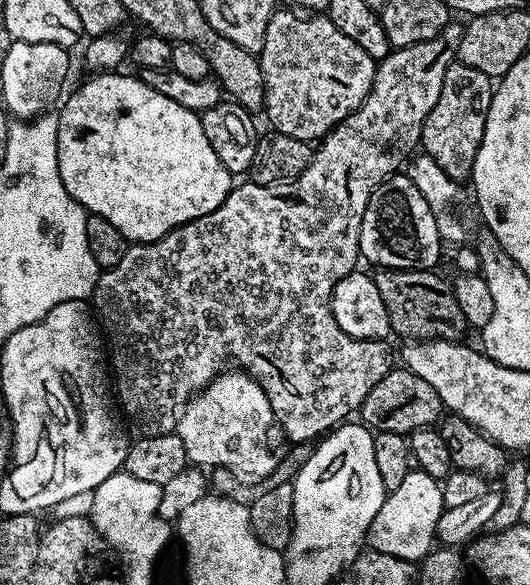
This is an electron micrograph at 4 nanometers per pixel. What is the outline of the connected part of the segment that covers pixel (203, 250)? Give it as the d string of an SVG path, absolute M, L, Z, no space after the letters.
M447 25L433 40L421 40L421 44L392 49L390 54L378 59L373 84L369 88L369 96L345 121L340 122L318 143L317 149L312 153L309 168L305 168L301 176L292 178L290 182L279 182L275 186L258 186L250 180L244 181L244 186L236 185L232 188L227 193L227 199L213 212L187 222L184 226L178 226L175 230L170 230L156 242L128 245L125 256L121 256L120 262L113 264L113 268L100 273L93 295L93 310L97 315L98 325L105 335L105 346L109 351L109 370L113 375L113 390L117 395L118 405L121 410L123 405L128 420L139 429L140 435L161 436L172 433L176 429L183 407L215 379L216 374L228 365L226 362L230 358L236 362L232 363L240 371L246 372L262 388L265 396L269 396L269 404L275 413L278 429L283 429L291 437L292 443L311 442L334 430L344 419L351 416L346 414L351 414L354 410L356 413L362 407L365 396L373 392L373 387L392 370L391 350L387 347L386 341L361 340L341 332L337 320L333 320L331 297L337 280L349 276L349 272L356 269L358 262L355 261L360 261L361 220L365 216L365 208L369 204L371 194L383 181L400 169L399 150L391 146L391 142L396 142L403 150L409 149L413 144L416 145L423 131L425 116L429 116L433 104L437 104L437 96L441 96L441 80L445 80L445 72L452 62L456 61L463 35L463 26L455 25Z

